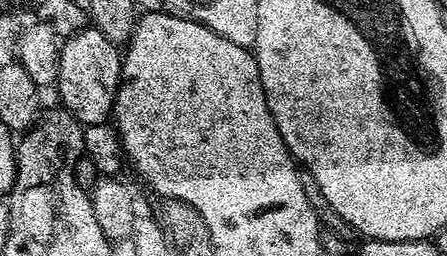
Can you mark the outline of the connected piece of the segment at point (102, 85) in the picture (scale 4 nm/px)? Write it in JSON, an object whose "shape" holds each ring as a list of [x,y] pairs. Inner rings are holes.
{"shape":[[[97,28],[79,30],[63,41],[56,91],[62,97],[61,105],[83,127],[106,122],[113,115],[114,102],[118,98],[118,87],[121,84],[122,54],[119,47]]]}

